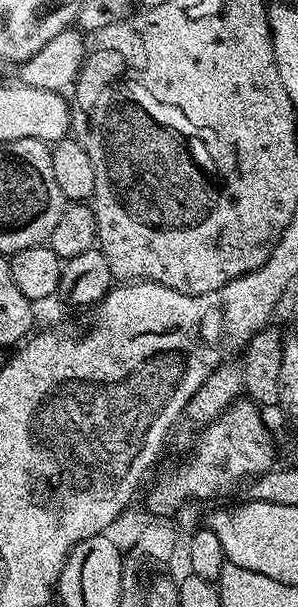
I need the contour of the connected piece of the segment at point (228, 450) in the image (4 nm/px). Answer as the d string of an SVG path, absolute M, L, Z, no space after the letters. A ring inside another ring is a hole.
M237 400L219 416L213 417L209 421L213 422L201 432L196 442L196 458L182 463L173 474L157 480L156 487L148 494L149 512L157 514L157 519L167 519L167 514L174 513L187 498L216 498L231 486L238 485L243 478L252 480L273 469L276 446L260 413L262 410L257 403Z

